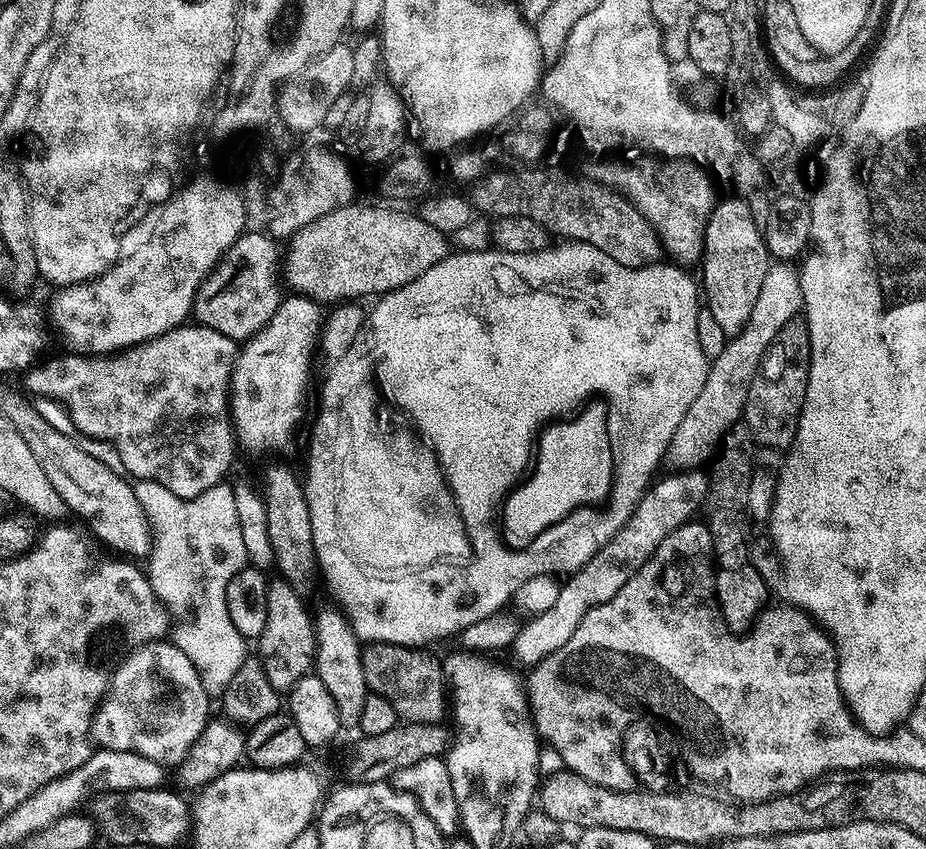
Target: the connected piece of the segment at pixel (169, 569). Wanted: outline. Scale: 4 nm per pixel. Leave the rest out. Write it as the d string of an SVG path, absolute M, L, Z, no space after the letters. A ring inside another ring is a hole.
M136 480L132 489L152 525L154 547L146 560L146 575L154 594L158 594L168 610L174 625L174 642L182 650L182 654L186 654L186 658L194 662L194 670L198 670L198 678L202 678L202 686L208 691L209 697L223 697L226 686L230 686L234 674L238 674L238 666L242 666L245 656L250 652L244 636L238 634L238 629L234 627L234 622L230 622L230 614L226 610L226 586L230 583L230 578L234 578L234 574L238 574L238 570L249 563L245 543L242 542L232 485L228 482L215 484L210 490L189 500L178 494L170 494L166 486L158 486L158 482L149 480Z

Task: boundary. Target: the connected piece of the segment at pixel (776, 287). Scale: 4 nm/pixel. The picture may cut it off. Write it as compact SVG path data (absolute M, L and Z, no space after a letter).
M776 262L769 267L766 278L762 278L762 290L758 293L758 302L754 302L750 322L737 336L729 339L727 346L722 350L722 354L718 354L718 358L710 361L706 386L702 388L702 394L694 400L694 406L690 406L690 410L686 418L682 420L682 426L676 432L676 438L672 442L670 456L671 459L676 459L675 467L677 469L699 469L704 466L700 464L706 463L711 456L713 459L717 455L723 436L732 426L742 420L744 404L748 401L750 394L750 386L754 382L754 378L760 375L760 362L764 359L770 342L774 342L774 338L778 338L778 330L782 330L782 326L786 326L786 322L795 320L801 315L804 299L800 289L800 278L795 271L791 272L788 268L791 267L784 262Z

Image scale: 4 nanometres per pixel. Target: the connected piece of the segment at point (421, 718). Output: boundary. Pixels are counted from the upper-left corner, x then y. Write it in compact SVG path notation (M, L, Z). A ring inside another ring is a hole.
M369 643L360 653L366 686L390 702L401 721L438 724L446 716L446 677L439 659L412 646Z

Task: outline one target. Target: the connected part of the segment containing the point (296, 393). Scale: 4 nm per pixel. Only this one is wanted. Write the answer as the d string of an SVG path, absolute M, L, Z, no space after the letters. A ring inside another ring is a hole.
M288 294L281 300L267 327L239 349L230 408L243 447L245 444L248 448L260 448L269 444L272 448L280 448L295 434L304 416L304 391L308 388L312 351L317 351L325 323L325 313L315 300Z

